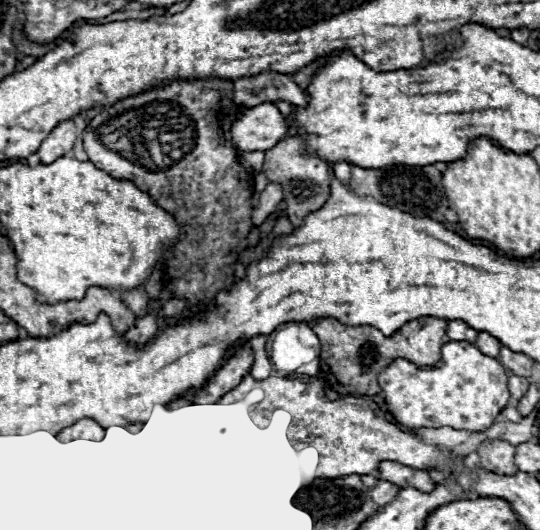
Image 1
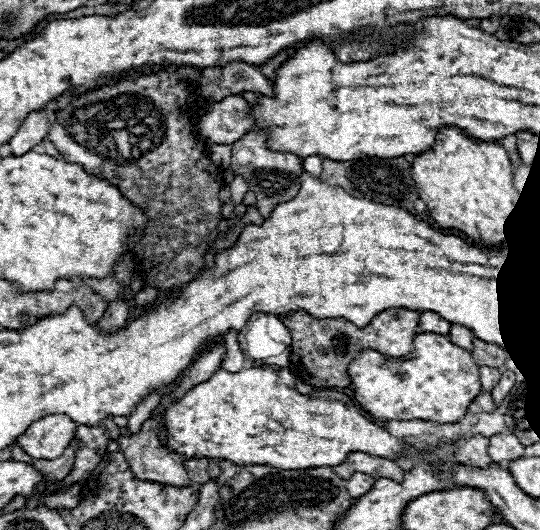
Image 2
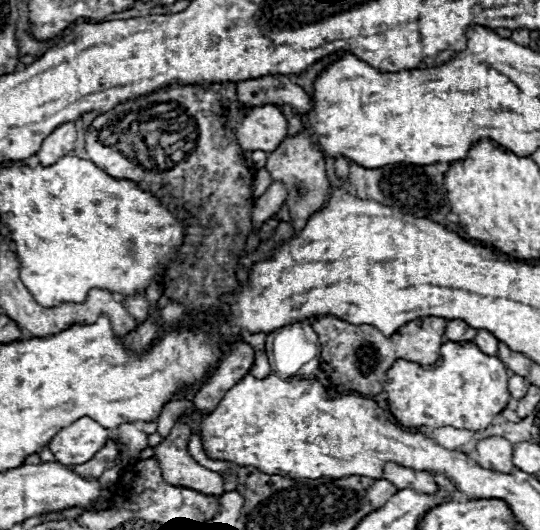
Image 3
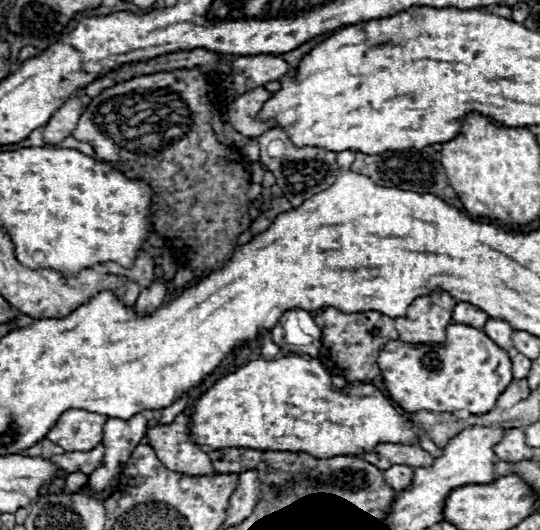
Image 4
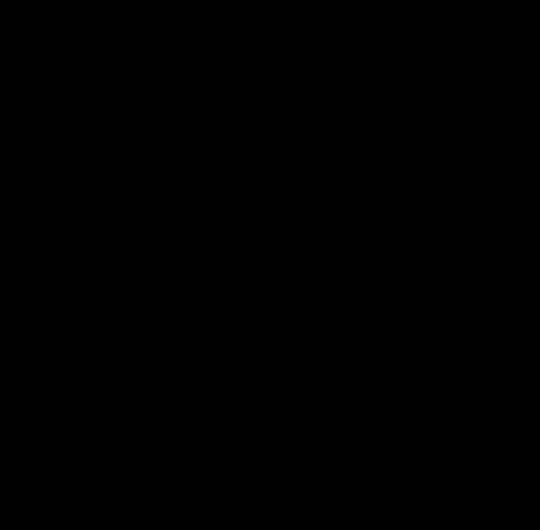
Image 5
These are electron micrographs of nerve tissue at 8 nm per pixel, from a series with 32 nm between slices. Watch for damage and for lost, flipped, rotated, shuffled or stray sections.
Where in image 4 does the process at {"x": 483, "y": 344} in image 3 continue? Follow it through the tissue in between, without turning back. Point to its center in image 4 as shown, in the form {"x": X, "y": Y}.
{"x": 502, "y": 333}

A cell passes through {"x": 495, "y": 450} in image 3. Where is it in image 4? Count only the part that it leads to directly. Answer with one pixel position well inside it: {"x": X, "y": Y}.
{"x": 513, "y": 449}

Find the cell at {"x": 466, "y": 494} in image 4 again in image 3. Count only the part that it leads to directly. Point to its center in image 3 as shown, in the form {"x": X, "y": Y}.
{"x": 478, "y": 526}

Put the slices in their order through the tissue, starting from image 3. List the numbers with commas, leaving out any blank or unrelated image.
3, 1, 2, 4

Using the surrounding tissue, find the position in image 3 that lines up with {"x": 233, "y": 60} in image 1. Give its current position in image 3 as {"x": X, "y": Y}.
{"x": 233, "y": 60}

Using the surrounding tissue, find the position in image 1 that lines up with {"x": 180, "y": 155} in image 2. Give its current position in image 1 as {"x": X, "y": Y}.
{"x": 210, "y": 162}

